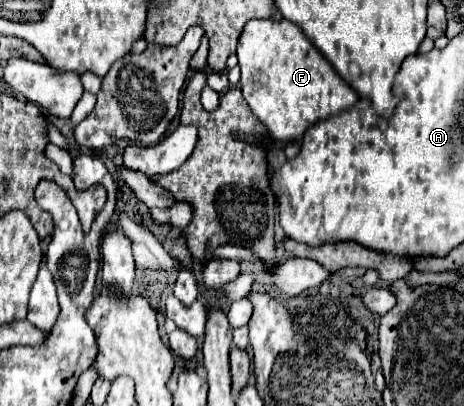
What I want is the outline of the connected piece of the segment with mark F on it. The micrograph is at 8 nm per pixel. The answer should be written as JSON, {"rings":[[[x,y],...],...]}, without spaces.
{"rings":[[[250,20],[238,38],[238,66],[242,72],[240,90],[252,114],[266,126],[274,142],[294,142],[320,120],[332,118],[344,110],[350,110],[358,94],[336,74],[336,70],[326,62],[324,56],[308,42],[302,30],[288,20]]]}

